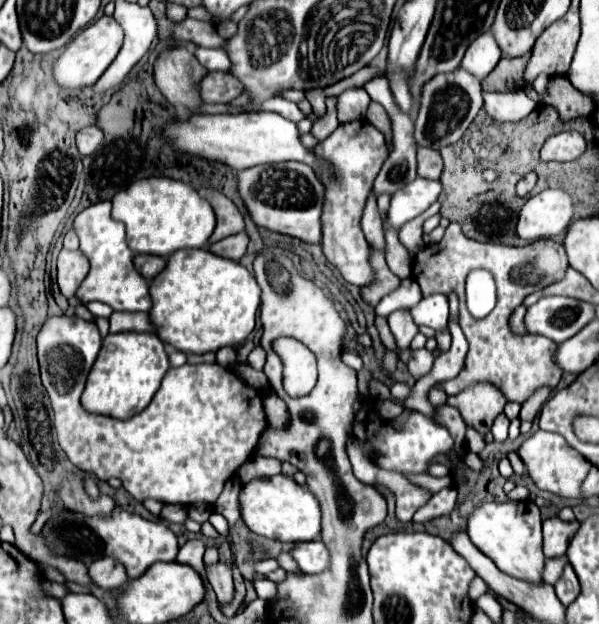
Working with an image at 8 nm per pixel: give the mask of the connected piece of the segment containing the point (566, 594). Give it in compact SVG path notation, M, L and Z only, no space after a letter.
M566 567L564 569L564 573L562 573L562 577L558 579L558 583L554 585L554 589L556 589L556 595L558 595L558 599L560 599L560 603L564 605L564 607L568 607L574 599L580 594L580 583L578 581L577 575L574 572L574 569L570 569L570 567Z

